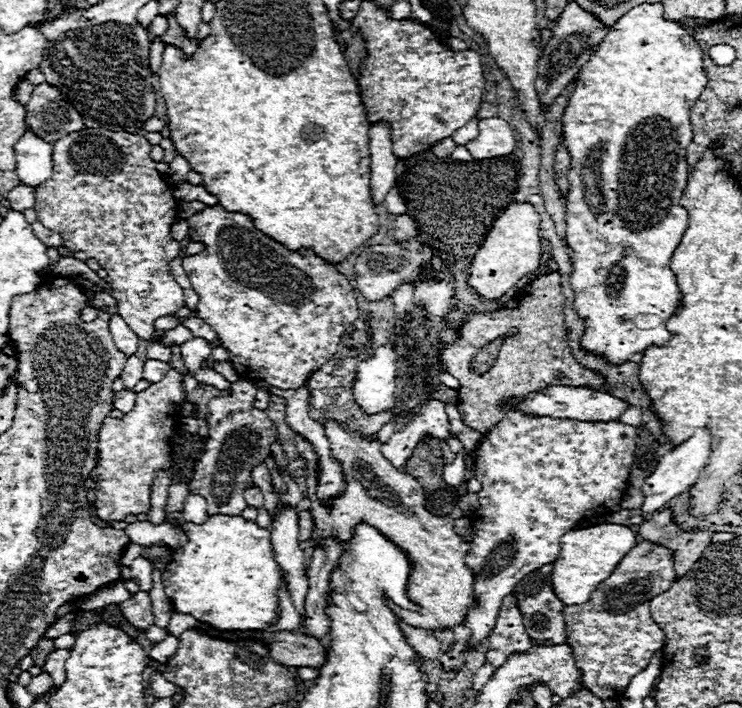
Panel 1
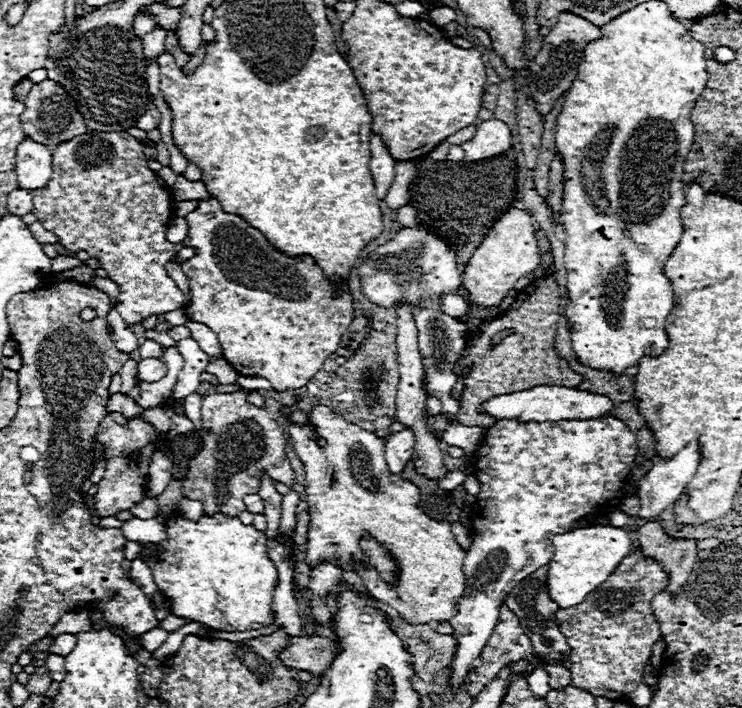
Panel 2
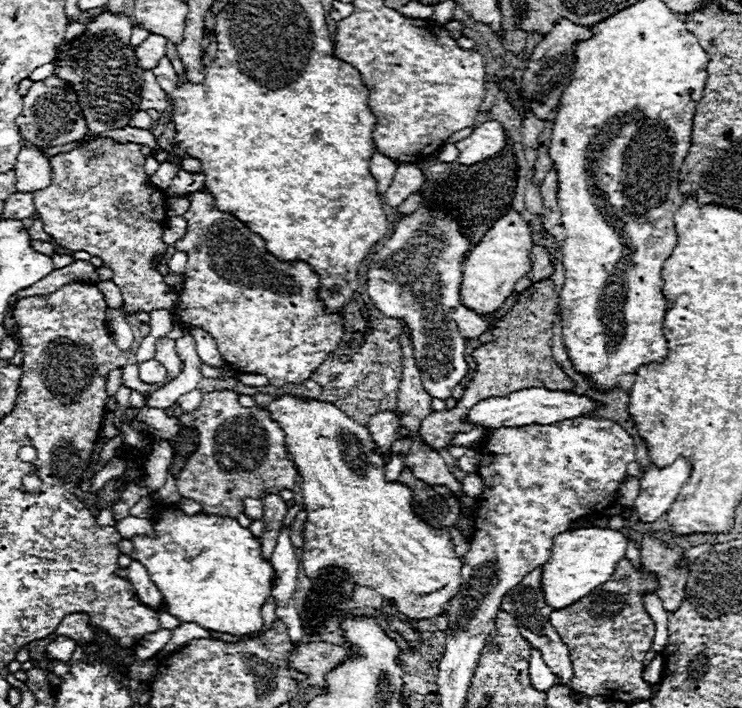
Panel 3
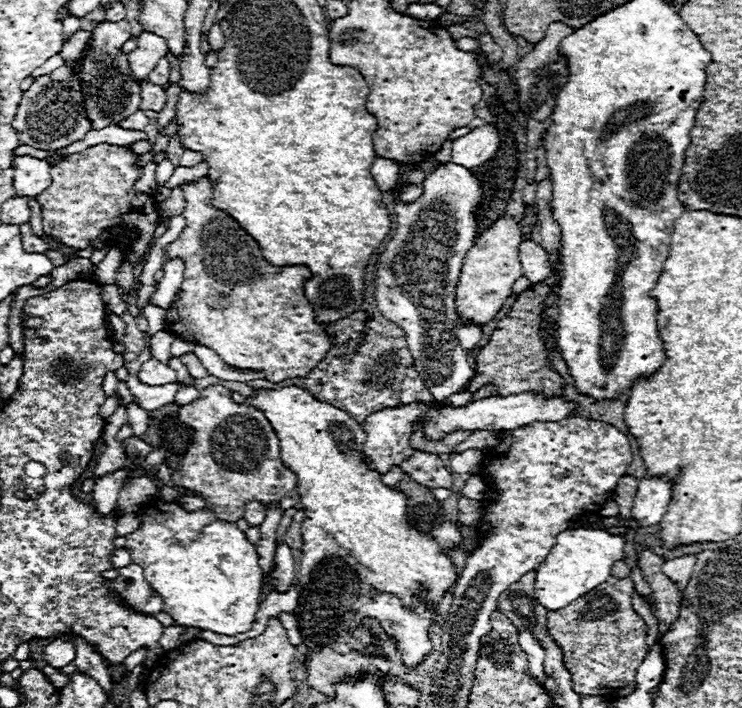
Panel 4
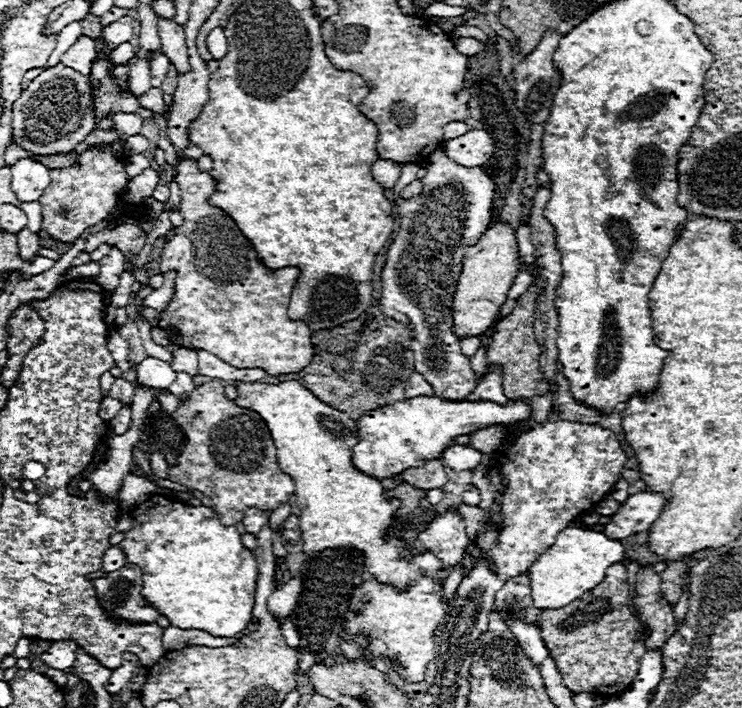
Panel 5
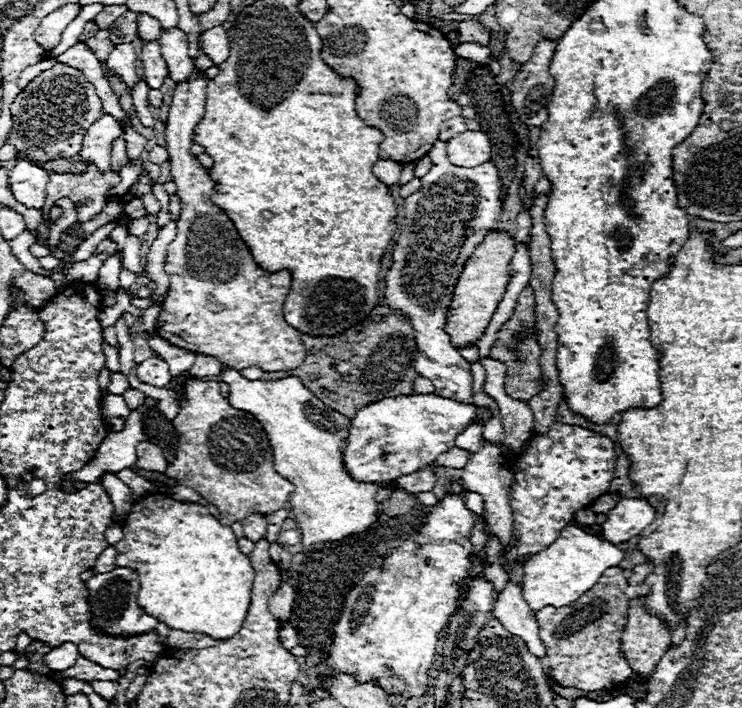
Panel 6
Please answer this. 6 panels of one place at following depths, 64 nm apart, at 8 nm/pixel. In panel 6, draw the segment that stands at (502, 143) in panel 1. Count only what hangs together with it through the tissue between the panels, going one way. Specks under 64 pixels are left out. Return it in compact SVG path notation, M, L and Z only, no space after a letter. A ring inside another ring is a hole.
M468 130L464 134L458 134L450 138L446 146L448 146L448 158L456 166L472 168L472 166L480 166L490 160L492 144L490 144L490 138L480 130L476 132Z

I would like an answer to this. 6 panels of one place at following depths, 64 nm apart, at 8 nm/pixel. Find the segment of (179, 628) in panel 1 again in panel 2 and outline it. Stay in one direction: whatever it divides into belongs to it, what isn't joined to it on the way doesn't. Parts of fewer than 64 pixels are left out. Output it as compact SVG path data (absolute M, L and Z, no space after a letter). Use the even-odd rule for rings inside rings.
M170 614L162 624L160 624L160 628L164 628L166 632L174 632L174 630L178 630L178 628L182 628L184 624L188 624L190 620L188 618L180 618L180 616L174 616L174 614Z

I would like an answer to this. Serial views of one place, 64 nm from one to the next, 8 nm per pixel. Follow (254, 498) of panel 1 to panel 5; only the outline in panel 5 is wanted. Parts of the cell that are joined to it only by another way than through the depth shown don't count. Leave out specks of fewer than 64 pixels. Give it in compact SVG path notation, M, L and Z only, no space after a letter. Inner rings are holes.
M248 508L246 514L244 514L244 520L242 520L242 524L246 526L246 530L252 532L252 534L258 534L260 528L262 528L266 522L268 522L268 512L256 510L256 508Z

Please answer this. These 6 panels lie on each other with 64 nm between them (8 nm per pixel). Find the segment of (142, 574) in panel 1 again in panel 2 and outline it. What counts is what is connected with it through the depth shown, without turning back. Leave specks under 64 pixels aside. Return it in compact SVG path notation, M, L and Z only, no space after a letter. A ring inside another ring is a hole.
M140 558L132 560L128 578L130 578L132 582L136 582L136 586L140 586L140 590L144 590L144 594L148 594L148 598L152 598L154 592L158 590L156 582L154 582L154 578L152 578L150 566L148 566L144 560L140 560Z

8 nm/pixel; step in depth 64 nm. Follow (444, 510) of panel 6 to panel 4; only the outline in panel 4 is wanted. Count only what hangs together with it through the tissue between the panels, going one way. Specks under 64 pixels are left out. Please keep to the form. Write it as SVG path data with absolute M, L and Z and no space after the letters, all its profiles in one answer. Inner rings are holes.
M444 522L444 524L436 526L430 534L432 534L432 538L436 538L440 542L440 546L444 546L444 550L450 550L450 552L462 540L460 530L458 530L458 526L454 522ZM376 592L374 596L374 602L372 604L364 604L362 608L356 610L356 614L360 618L376 618L380 620L384 632L388 636L394 636L396 642L398 642L398 650L402 652L402 662L408 664L408 666L416 666L424 660L424 656L432 650L432 642L428 638L428 626L434 622L434 614L412 614L412 612L406 612L400 604L400 600L396 600L396 596L392 594L380 594Z

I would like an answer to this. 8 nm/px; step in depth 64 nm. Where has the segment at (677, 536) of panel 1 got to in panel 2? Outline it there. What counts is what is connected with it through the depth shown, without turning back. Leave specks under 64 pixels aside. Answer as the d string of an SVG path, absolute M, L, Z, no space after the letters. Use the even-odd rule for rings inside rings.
M650 520L640 526L638 534L638 542L644 554L664 562L664 568L672 578L672 582L668 584L668 592L676 594L686 584L694 562L698 560L698 540L672 538L664 532L662 522L658 520Z

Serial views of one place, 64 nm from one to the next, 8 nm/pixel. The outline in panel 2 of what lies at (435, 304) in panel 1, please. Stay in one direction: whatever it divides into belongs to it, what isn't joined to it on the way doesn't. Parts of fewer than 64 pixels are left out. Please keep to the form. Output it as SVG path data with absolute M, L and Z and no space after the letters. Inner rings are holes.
M442 294L440 296L440 310L454 318L462 318L468 314L468 304L458 294Z

